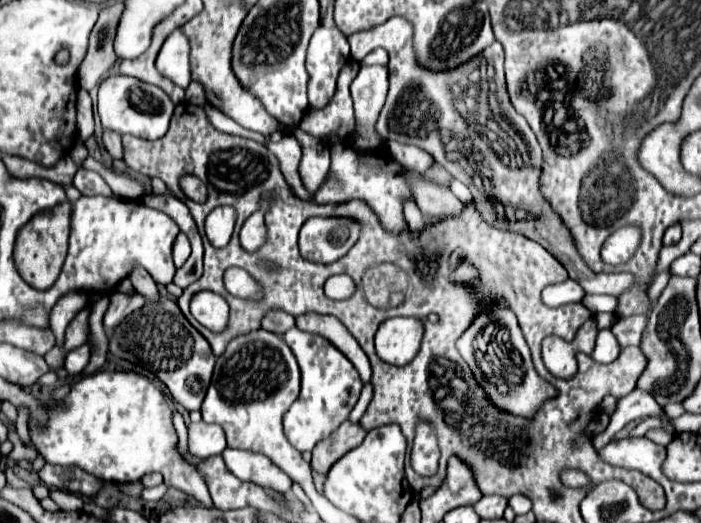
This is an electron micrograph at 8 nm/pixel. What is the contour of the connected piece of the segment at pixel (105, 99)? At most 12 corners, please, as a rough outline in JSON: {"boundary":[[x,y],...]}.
{"boundary":[[135,77],[99,85],[107,131],[159,139],[175,105]]}

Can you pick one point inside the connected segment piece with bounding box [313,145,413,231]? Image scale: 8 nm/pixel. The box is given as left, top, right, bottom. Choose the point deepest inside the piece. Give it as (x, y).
(382, 184)

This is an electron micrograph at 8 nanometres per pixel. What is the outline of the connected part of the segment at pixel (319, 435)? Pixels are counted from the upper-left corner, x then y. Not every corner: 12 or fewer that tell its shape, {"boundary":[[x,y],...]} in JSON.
{"boundary":[[293,327],[283,339],[301,367],[285,413],[303,453],[349,417],[363,383],[325,337]]}

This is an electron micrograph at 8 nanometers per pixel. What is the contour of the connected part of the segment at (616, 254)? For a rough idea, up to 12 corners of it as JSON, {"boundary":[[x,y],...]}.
{"boundary":[[625,225],[603,243],[607,265],[627,263],[639,249],[641,227]]}

